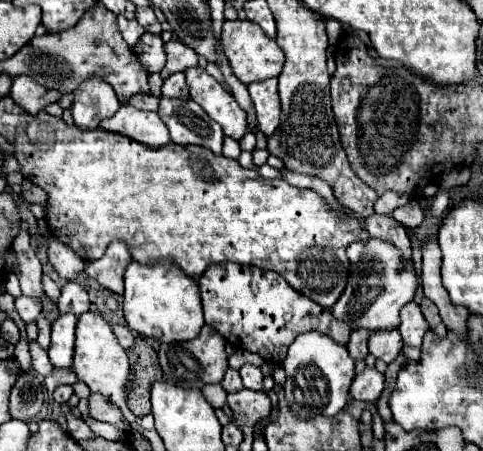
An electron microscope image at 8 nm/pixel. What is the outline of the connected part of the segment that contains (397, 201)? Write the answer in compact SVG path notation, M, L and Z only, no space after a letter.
M387 191L387 193L383 193L383 195L377 199L377 203L375 203L375 213L389 215L389 213L393 213L395 207L399 207L399 205L403 205L403 203L407 203L407 201L409 201L409 197L403 197L403 195L397 195L397 193L393 193L393 191Z

